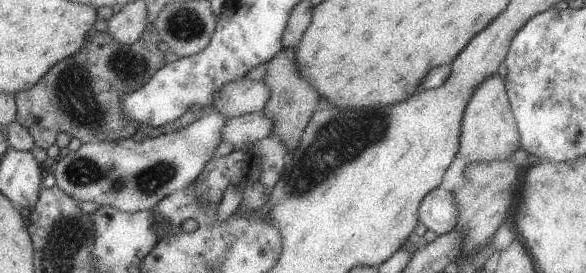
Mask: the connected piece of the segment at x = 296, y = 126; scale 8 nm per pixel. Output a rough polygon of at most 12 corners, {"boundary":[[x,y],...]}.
{"boundary":[[294,50],[265,62],[262,112],[288,154],[298,148],[317,90],[300,78]]}

